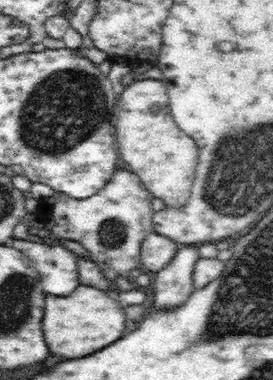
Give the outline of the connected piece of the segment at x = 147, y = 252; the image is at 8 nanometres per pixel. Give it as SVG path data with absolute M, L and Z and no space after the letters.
M149 233L140 249L141 268L152 274L163 269L177 253L180 245L158 233Z

